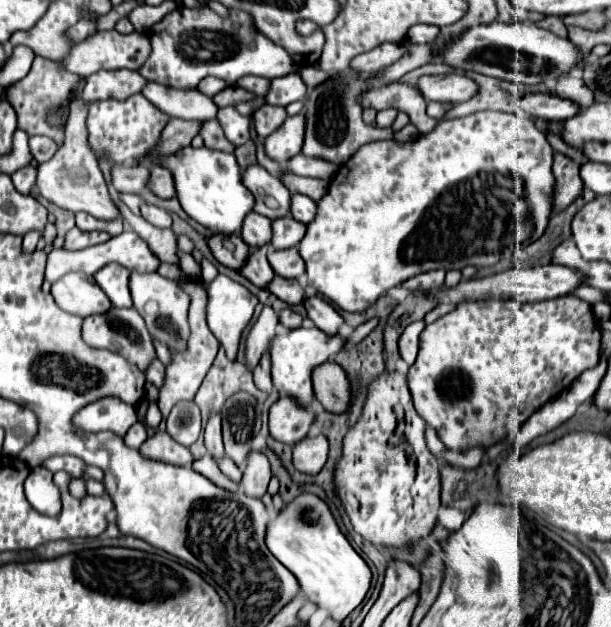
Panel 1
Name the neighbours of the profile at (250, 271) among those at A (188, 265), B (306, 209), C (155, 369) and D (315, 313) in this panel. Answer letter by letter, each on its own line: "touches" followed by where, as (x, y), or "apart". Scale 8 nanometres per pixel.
A: apart
B: apart
C: apart
D: apart

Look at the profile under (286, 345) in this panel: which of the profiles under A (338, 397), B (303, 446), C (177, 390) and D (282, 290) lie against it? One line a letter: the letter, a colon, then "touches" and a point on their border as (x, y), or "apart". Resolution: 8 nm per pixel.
A: touches (311, 375)
B: apart
C: apart
D: apart

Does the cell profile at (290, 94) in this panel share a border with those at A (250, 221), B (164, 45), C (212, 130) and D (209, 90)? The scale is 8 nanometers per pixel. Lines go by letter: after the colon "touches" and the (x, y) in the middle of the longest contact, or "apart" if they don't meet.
A: apart
B: touches (283, 75)
C: apart
D: apart

